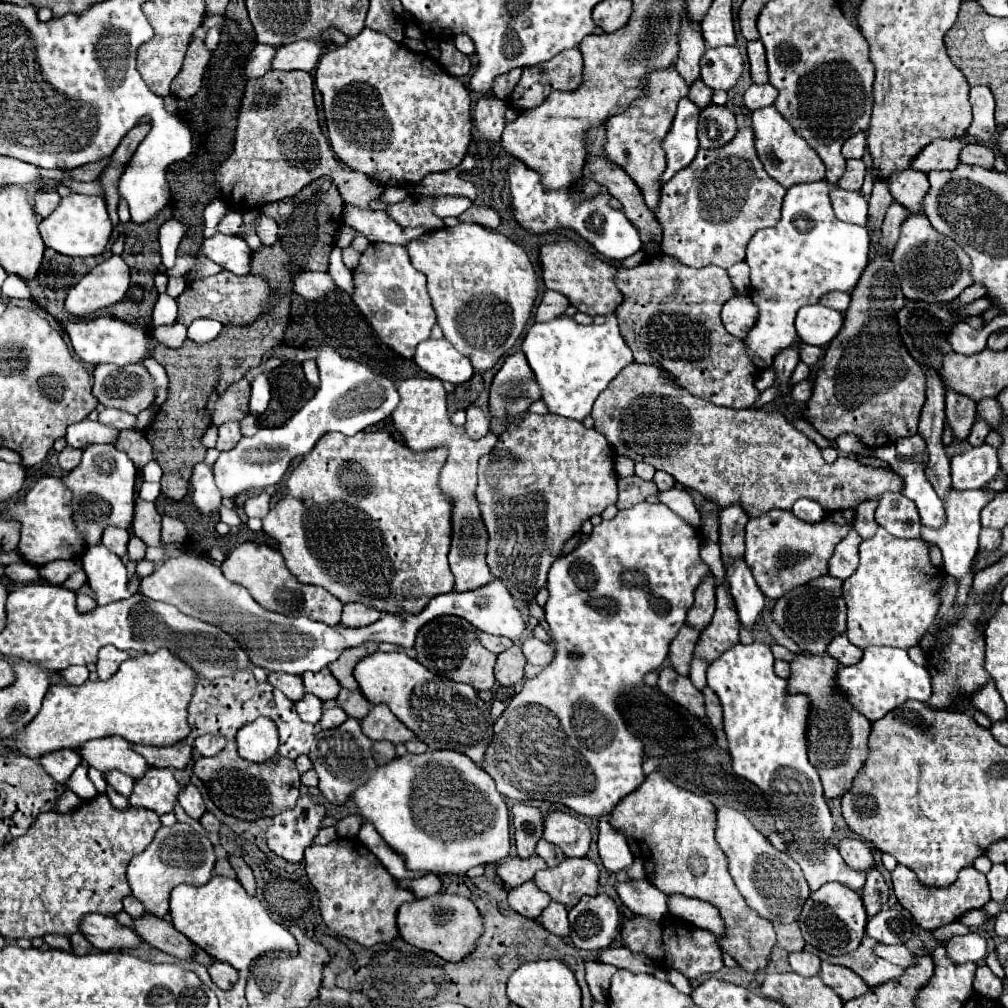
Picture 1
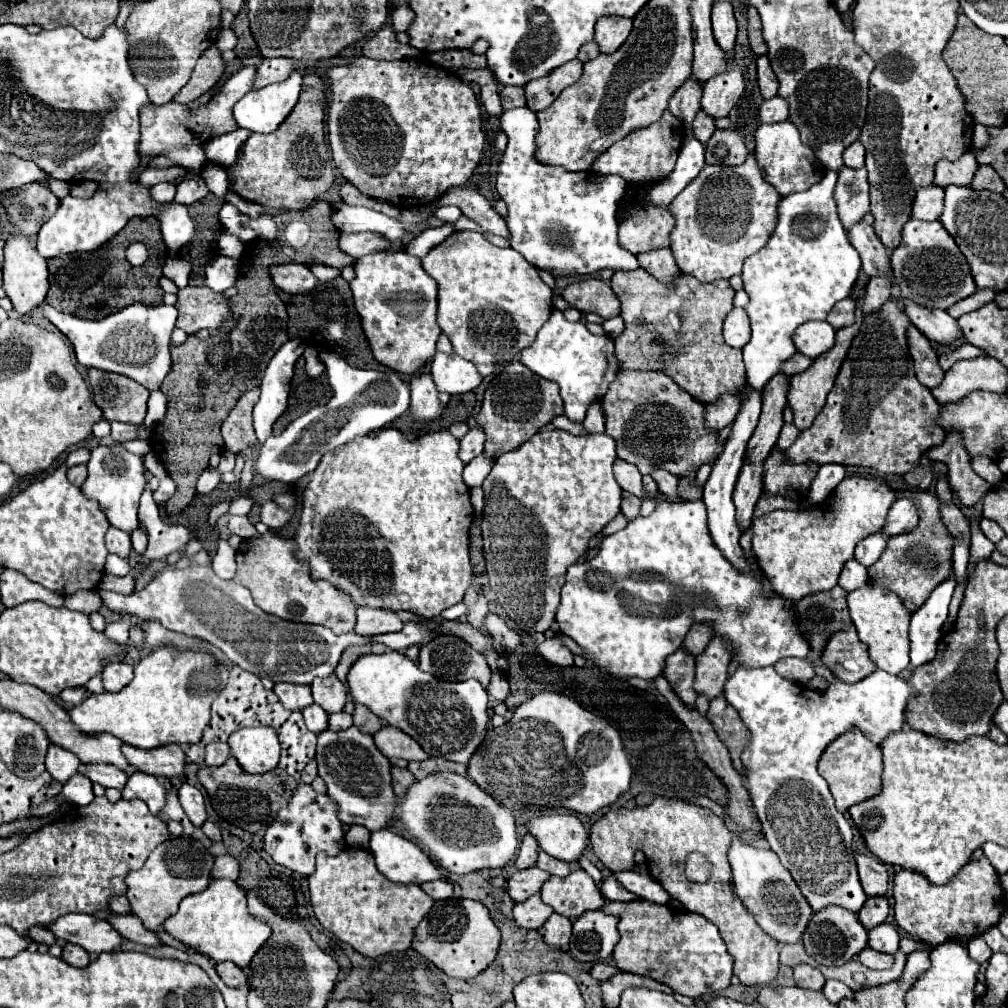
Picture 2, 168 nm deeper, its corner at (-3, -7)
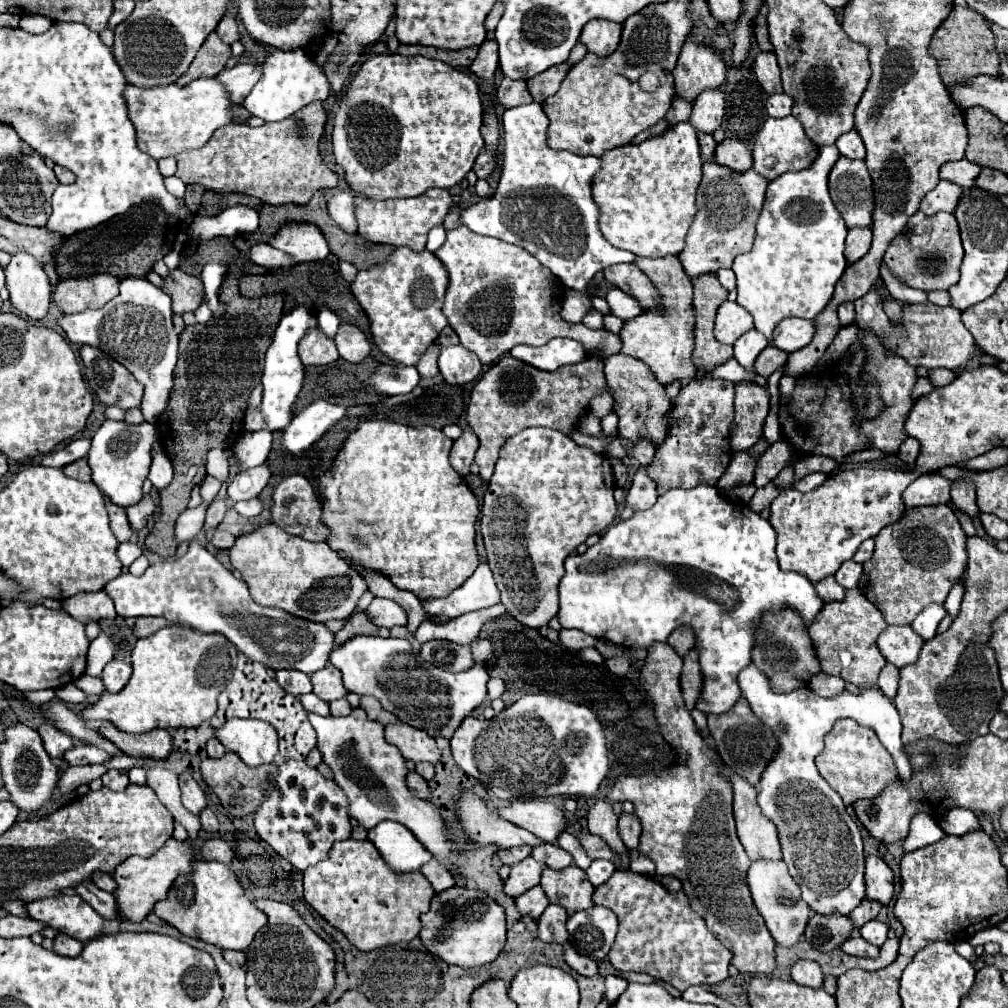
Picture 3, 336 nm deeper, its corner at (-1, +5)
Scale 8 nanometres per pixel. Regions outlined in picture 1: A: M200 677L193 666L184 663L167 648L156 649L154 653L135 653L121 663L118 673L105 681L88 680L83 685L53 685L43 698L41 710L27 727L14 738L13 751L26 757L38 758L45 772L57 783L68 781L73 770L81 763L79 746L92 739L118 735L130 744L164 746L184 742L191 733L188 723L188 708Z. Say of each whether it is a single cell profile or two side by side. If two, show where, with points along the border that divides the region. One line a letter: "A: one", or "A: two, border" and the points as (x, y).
A: two, border (77, 750), (61, 748), (47, 752), (38, 758)

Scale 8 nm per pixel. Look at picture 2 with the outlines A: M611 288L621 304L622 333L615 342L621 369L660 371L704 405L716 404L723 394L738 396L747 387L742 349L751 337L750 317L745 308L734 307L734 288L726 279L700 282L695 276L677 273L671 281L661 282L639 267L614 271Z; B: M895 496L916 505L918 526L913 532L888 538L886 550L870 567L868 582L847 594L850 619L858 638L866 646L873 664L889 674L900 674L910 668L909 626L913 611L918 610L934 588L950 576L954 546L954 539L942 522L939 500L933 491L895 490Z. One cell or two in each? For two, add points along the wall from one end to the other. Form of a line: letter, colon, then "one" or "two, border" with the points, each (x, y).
A: two, border (734, 307), (722, 322), (722, 334), (723, 339), (729, 345), (740, 349)
B: two, border (870, 578), (876, 578), (899, 595), (906, 606), (912, 611)

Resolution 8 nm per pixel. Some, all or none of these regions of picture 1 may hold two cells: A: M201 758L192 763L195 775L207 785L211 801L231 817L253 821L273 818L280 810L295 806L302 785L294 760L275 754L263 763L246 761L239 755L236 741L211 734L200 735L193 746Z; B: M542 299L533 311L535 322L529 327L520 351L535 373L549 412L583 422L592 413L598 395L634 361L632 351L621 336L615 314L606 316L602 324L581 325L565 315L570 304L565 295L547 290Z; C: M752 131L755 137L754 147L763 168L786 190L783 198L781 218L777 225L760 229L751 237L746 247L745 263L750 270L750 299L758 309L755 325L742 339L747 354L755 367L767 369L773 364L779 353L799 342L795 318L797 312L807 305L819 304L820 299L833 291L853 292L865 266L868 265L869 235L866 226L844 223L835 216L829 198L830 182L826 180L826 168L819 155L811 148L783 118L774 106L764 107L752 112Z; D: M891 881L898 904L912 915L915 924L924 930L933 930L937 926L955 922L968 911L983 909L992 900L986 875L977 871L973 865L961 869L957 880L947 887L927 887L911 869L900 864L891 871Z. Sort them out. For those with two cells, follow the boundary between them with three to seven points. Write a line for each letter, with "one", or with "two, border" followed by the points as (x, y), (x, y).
A: two, border (228, 740), (215, 754), (202, 756)
B: two, border (564, 314), (545, 321), (535, 322)
C: two, border (825, 179), (800, 182), (785, 189)
D: one

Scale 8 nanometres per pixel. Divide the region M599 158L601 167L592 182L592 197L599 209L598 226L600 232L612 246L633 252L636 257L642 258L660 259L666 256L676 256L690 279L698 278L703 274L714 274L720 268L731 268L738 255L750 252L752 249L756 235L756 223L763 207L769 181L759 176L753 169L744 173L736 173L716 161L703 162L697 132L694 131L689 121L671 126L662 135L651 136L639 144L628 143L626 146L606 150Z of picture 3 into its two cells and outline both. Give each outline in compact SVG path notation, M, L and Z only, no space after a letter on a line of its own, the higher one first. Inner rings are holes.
M681 122L681 124L671 126L667 128L662 135L651 136L651 138L646 138L646 140L639 144L628 143L626 146L618 146L606 150L599 158L601 167L592 182L592 197L596 205L598 205L598 226L604 238L606 238L612 246L627 250L628 252L633 252L636 257L660 259L666 256L677 257L679 253L682 253L686 244L687 232L689 232L690 225L694 222L697 213L696 194L703 174L703 160L700 154L697 132L694 131L690 122Z
M716 161L703 162L702 180L696 194L697 213L687 232L685 248L677 256L690 279L698 278L703 274L714 274L720 268L731 268L738 255L750 252L768 183L768 180L759 176L753 169L744 173L736 173Z

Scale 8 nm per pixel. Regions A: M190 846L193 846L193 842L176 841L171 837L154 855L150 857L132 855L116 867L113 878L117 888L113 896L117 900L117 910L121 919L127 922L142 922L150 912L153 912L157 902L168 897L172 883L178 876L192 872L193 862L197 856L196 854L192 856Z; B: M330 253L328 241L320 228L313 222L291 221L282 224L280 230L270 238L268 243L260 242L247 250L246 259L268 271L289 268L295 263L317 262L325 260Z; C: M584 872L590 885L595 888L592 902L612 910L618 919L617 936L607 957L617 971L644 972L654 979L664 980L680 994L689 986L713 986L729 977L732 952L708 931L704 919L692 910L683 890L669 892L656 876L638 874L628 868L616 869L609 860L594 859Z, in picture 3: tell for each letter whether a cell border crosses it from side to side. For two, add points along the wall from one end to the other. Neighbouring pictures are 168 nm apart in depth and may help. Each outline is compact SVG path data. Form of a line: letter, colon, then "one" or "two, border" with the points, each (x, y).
A: one
B: two, border (266, 243), (283, 251), (295, 262)
C: two, border (616, 870), (606, 880), (595, 889)

